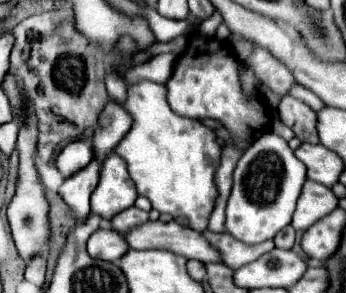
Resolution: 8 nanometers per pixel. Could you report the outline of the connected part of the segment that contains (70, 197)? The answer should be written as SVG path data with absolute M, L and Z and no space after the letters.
M92 160L88 166L68 176L58 190L60 198L76 212L78 222L82 222L90 214L90 194L98 186L100 166L100 162Z

